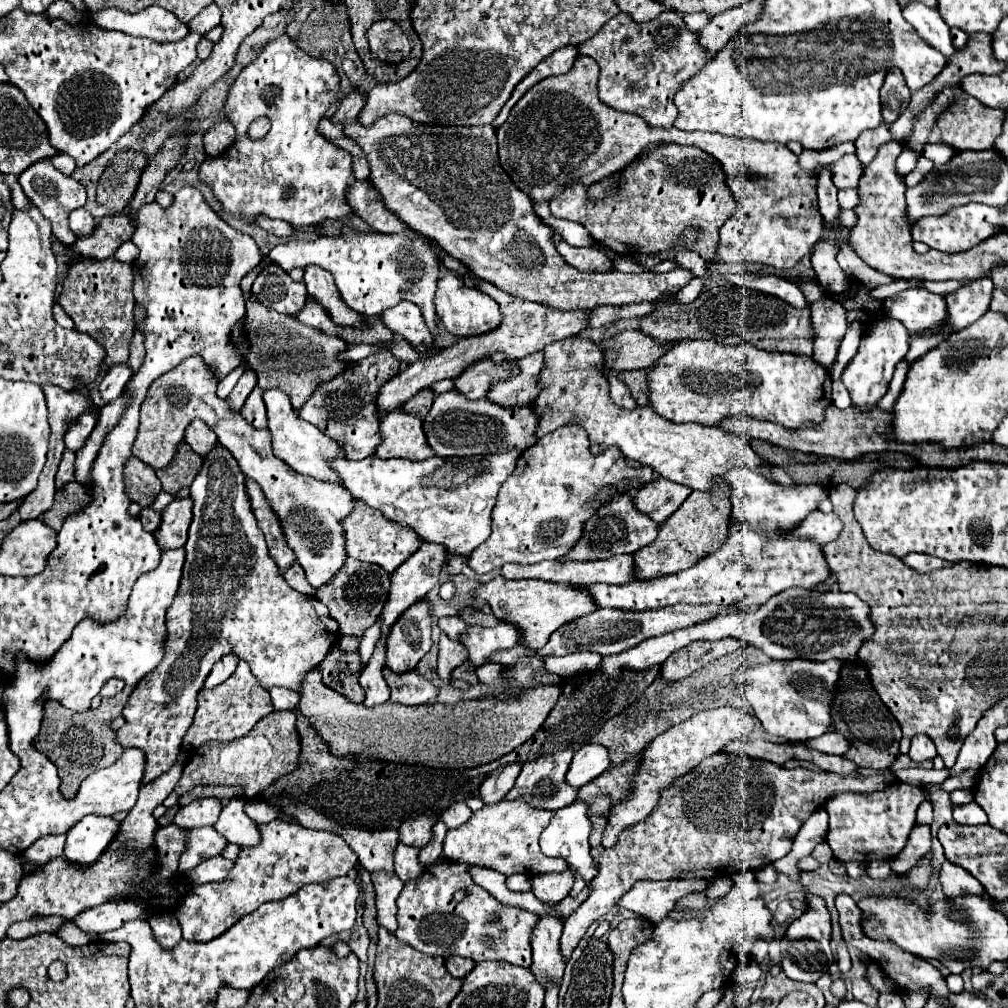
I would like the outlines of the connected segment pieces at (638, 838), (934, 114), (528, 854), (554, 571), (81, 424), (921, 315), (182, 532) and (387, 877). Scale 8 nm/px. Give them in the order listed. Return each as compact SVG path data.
M715 752L697 768L677 778L669 788L661 790L659 804L653 812L641 822L629 826L619 834L619 840L611 850L601 850L597 860L597 878L591 882L591 896L563 922L563 936L559 940L561 956L567 962L583 938L585 930L591 922L605 916L621 898L623 892L631 890L639 880L671 880L671 878L721 878L731 876L739 870L761 868L775 862L791 852L793 840L801 830L803 822L827 802L831 794L837 790L853 790L853 792L875 792L885 790L889 786L891 772L887 774L833 774L833 772L811 772L807 768L785 768L773 762L755 760L747 754L725 754Z
M951 86L943 94L939 94L939 98L935 98L929 110L925 110L925 114L921 114L921 118L915 122L911 138L905 144L919 152L923 150L925 142L945 142L959 150L987 150L1001 134L1003 114L1005 110L987 108L981 102L975 102L975 98L963 94L961 86Z
M501 800L495 804L487 804L481 810L473 812L473 816L463 826L447 832L443 840L443 854L449 860L491 866L505 876L509 874L537 876L545 872L565 870L567 864L561 858L547 858L539 848L539 836L553 816L555 810L535 808L523 800Z
M623 554L619 558L607 558L607 560L593 560L593 562L577 562L577 560L543 560L531 566L523 564L505 564L501 568L501 574L507 580L527 580L527 578L537 578L537 580L547 580L547 582L559 582L559 584L593 584L593 582L607 582L607 584L625 584L635 580L635 564L633 556Z
M85 412L83 416L79 416L79 420L73 422L73 426L65 434L65 446L73 452L77 452L81 446L85 446L85 440L97 423L97 418L99 418L99 414L95 414L95 412Z
M925 288L905 290L905 292L899 292L899 296L895 296L895 298L887 298L885 300L885 310L887 310L889 318L899 320L907 328L907 334L909 334L909 352L907 352L905 358L909 363L913 362L915 358L921 358L929 350L937 348L941 342L945 342L955 332L947 324L949 314L947 314L945 296L933 294L933 292L925 290Z
M175 498L165 510L163 510L163 522L159 530L155 532L157 544L165 550L169 548L183 548L187 542L187 530L191 524L191 508L193 500L187 498Z
M385 870L371 872L371 880L377 896L377 922L385 926L389 932L395 932L395 924L397 924L395 900L403 890L403 882L397 878L395 872L385 872Z

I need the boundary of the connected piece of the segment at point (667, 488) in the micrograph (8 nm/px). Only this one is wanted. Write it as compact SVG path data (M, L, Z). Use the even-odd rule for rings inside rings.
M657 478L655 482L649 482L649 486L643 486L643 490L635 492L633 506L641 514L647 514L655 524L663 524L691 492L693 490L683 484Z

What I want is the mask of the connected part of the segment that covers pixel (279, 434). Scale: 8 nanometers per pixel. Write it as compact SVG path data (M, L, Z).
M277 388L275 390L267 390L263 394L263 398L265 398L265 406L267 406L267 430L271 432L273 454L277 458L281 458L285 464L289 464L295 472L309 474L309 476L319 478L319 480L339 482L339 476L335 474L335 470L331 470L327 466L327 458L343 456L343 450L339 450L339 446L335 446L335 442L331 442L331 438L327 438L315 426L303 422L297 416L295 408L291 406L287 394L283 394L281 390L277 390Z

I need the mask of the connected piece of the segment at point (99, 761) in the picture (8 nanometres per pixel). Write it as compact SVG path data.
M119 692L117 696L103 698L101 706L97 710L89 708L85 712L71 712L63 708L59 702L51 700L45 706L45 718L41 726L39 738L35 738L35 748L43 752L59 770L61 778L61 794L65 798L73 798L79 790L79 784L93 774L97 768L107 768L117 762L117 758L123 754L121 744L115 738L115 732L111 730L111 720L121 714L121 710L127 704L129 694Z

